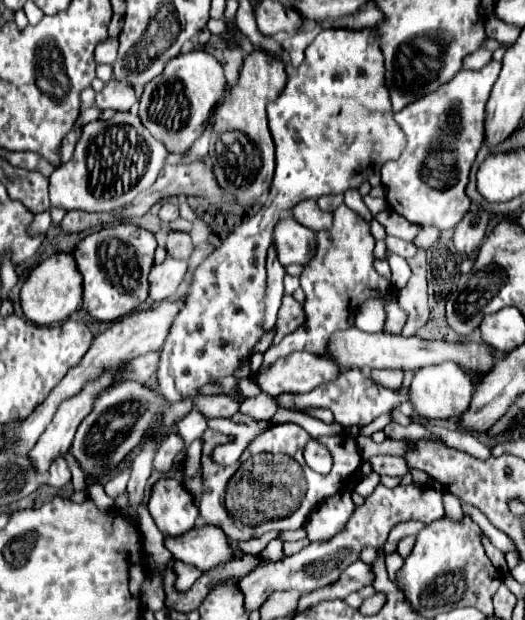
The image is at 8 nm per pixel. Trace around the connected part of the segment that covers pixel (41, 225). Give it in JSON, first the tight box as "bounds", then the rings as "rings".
{"bounds":[27,212,51,234],"rings":[[[49,212],[37,214],[37,216],[33,218],[33,224],[27,226],[27,234],[45,234],[49,226],[51,226],[51,216],[49,216]]]}

